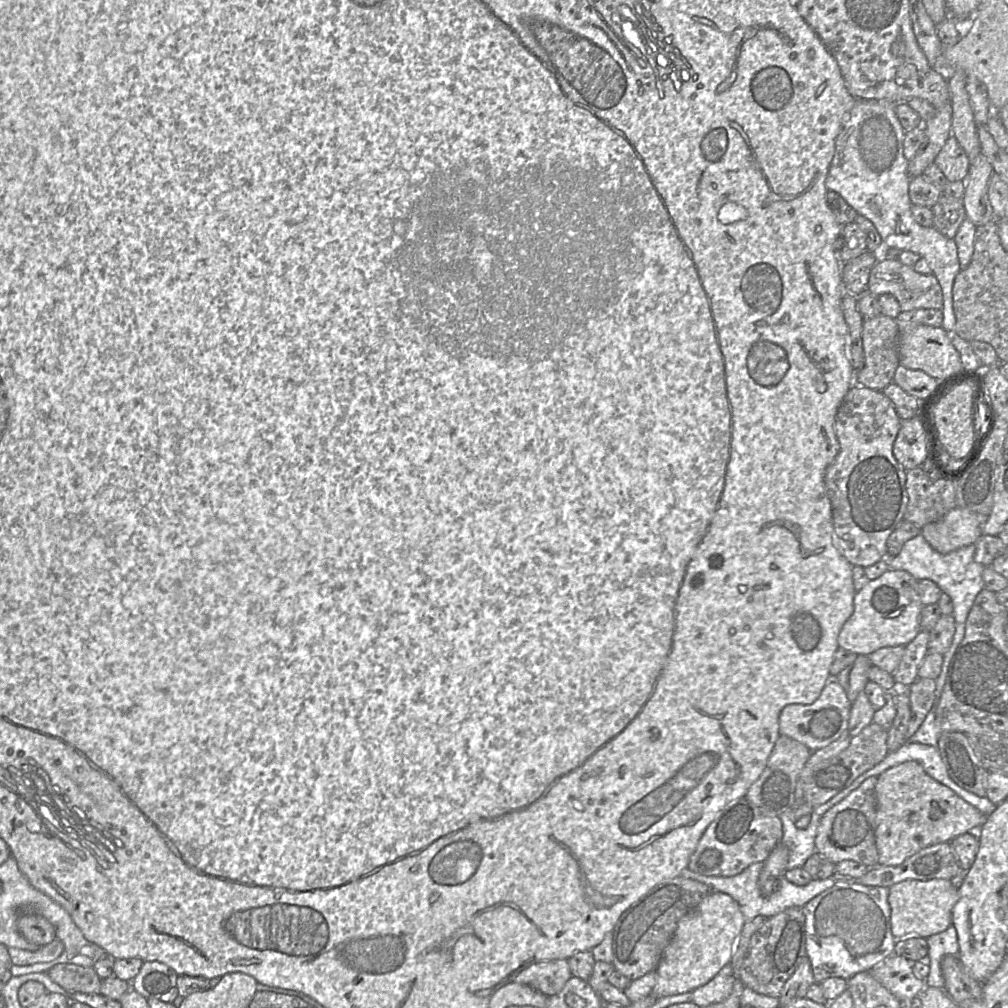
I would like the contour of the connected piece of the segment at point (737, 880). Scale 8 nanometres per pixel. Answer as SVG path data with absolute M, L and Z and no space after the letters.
M756 862L735 876L712 877L700 875L686 868L681 872L680 877L697 880L711 887L713 892L721 892L731 896L738 903L745 921L750 921L756 916L763 916L767 919L792 907L802 908L815 896L819 895L828 888L831 888L837 882L837 877L833 876L825 880L812 880L804 886L796 886L782 877L779 881L777 889L769 896L763 896L758 885L758 879L762 869L763 862Z

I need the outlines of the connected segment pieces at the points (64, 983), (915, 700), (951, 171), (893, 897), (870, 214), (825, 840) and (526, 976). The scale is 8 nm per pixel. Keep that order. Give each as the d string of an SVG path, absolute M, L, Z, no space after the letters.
M60 963L48 972L50 979L67 992L99 994L102 979L93 967L83 967L72 963Z
M918 678L908 688L911 717L907 730L907 739L913 736L929 711L935 706L936 680Z
M950 135L933 162L945 175L948 182L964 180L970 159L954 135Z
M904 880L889 887L890 924L896 939L927 938L952 925L952 909L959 899L959 889L951 880Z
M857 99L836 138L835 152L825 180L825 186L827 190L839 194L858 214L873 223L886 248L911 251L926 259L943 293L943 322L941 327L948 333L955 333L956 318L953 310L952 289L955 277L962 269L958 259L957 245L954 239L942 235L933 226L922 226L913 218L912 203L909 198L911 177L908 173L908 160L905 158L903 149L906 130L896 116L895 104L897 103Z
M877 777L867 778L856 790L831 807L821 818L816 837L816 853L837 864L844 860L862 863L869 868L877 866L878 851L875 842Z
M567 960L543 961L521 971L513 980L527 985L547 997L561 992L572 977Z

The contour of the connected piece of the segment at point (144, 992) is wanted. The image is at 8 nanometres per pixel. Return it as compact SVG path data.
M144 962L139 973L130 982L132 989L146 999L159 999L172 1003L178 996L178 974L167 965L158 962Z

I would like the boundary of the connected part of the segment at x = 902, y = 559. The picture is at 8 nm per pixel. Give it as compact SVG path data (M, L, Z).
M920 533L908 540L895 557L886 557L889 569L904 570L910 573L917 580L929 579L935 582L943 593L950 596L953 602L953 617L956 629L952 644L948 652L953 653L965 635L966 620L976 596L985 588L982 573L984 566L974 559L975 544L971 544L952 551L941 554L934 550Z

